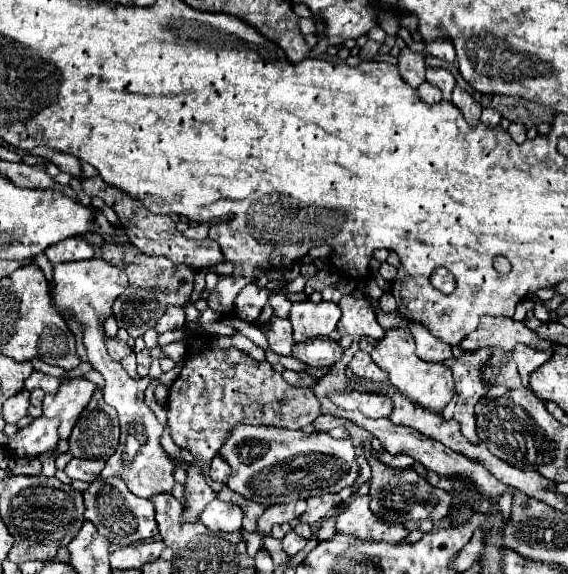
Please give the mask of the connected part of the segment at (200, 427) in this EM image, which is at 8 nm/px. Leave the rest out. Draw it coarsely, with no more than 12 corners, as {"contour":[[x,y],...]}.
{"contour":[[193,345],[167,399],[195,457],[183,521],[217,497],[201,465],[233,427],[303,429],[311,389],[235,347]]}

